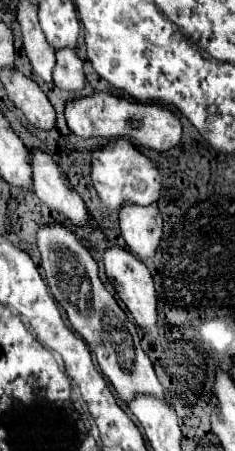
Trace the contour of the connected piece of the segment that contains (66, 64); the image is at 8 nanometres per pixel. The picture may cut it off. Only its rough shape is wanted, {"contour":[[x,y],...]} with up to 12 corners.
{"contour":[[59,50],[53,70],[57,88],[79,94],[85,74],[73,50]]}

